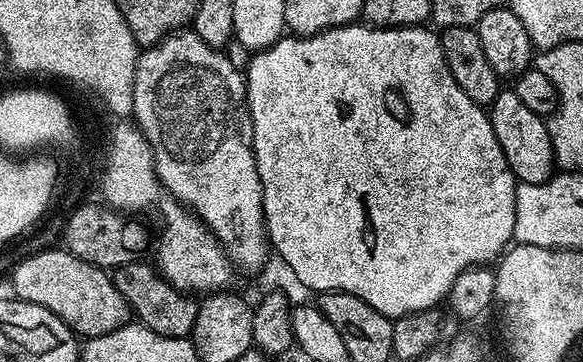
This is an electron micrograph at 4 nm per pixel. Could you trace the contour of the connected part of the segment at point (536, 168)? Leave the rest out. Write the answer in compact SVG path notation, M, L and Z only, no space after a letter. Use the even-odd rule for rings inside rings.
M503 88L496 99L488 106L492 131L496 131L496 139L500 139L500 151L504 151L504 159L508 159L508 167L519 182L532 184L544 183L555 172L556 164L549 138L546 121L534 113L525 103L516 99L513 88Z

